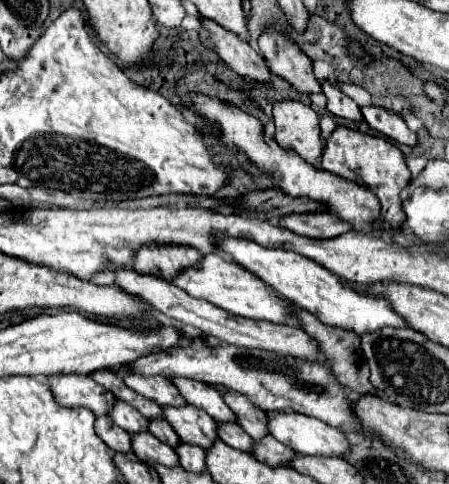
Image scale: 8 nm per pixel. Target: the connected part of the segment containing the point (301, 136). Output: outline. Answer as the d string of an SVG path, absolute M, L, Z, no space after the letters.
M279 101L273 105L273 121L277 127L275 141L309 165L319 167L323 143L317 113L299 101Z

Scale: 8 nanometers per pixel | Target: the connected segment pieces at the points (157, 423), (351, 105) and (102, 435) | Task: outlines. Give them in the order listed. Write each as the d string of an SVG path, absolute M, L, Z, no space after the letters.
M149 419L149 433L153 433L159 441L163 441L163 443L167 443L171 447L177 447L179 437L165 419Z
M323 83L323 93L327 97L327 111L331 115L351 119L351 121L361 121L363 119L359 105L353 99L349 99L343 91L339 91L337 85Z
M97 417L95 419L95 431L99 435L99 439L103 439L103 443L113 449L113 451L121 451L127 453L131 447L131 435L127 431L123 431L121 427L117 427L115 423L111 423L109 417Z

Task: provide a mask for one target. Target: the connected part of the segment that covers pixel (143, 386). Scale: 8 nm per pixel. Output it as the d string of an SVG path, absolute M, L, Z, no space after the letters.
M127 371L123 381L129 389L137 391L139 395L145 395L147 399L155 401L161 407L167 407L167 405L181 407L181 405L185 405L185 399L177 391L177 387L173 387L171 381L165 379L163 375L145 377L145 375L137 375L135 371Z

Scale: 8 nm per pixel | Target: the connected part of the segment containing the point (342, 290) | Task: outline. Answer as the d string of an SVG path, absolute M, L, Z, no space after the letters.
M233 237L219 239L217 249L225 251L237 265L241 265L243 269L257 275L265 285L269 285L273 291L277 291L277 295L281 295L283 299L289 299L295 305L299 305L301 309L307 309L309 313L317 315L321 319L321 323L325 323L325 325L343 327L343 329L355 331L357 335L379 331L383 327L407 327L405 321L391 309L387 299L369 297L369 295L355 291L355 287L351 287L351 283L343 283L343 279L339 279L331 271L327 271L325 267L317 265L315 261L311 261L295 251L269 249L269 247L265 249L265 247L257 245L255 241L233 239Z

